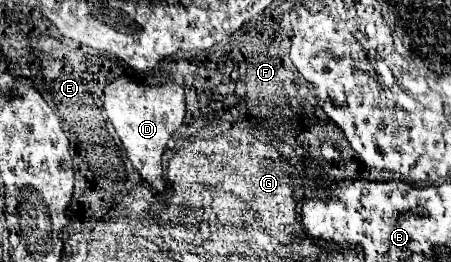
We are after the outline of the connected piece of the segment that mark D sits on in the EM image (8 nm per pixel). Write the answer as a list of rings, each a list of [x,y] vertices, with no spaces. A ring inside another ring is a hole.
[[[124,76],[114,78],[104,88],[104,110],[108,112],[108,118],[122,140],[126,156],[134,164],[138,174],[156,192],[164,192],[166,182],[162,178],[162,154],[166,150],[166,142],[182,126],[186,114],[182,86],[174,82],[162,86],[148,86],[148,84],[138,84],[134,80],[126,80]]]

